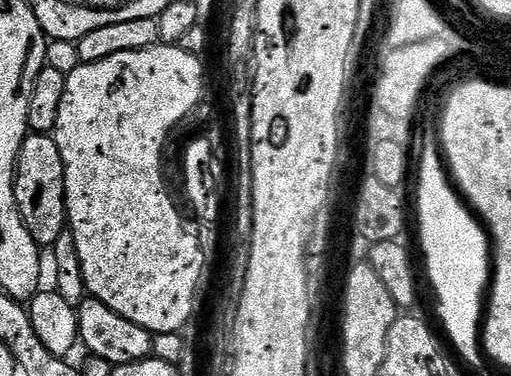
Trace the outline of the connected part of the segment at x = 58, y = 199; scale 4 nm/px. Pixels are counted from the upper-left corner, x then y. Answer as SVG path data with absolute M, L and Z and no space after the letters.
M29 134L20 147L20 156L16 162L16 208L20 210L26 229L30 229L30 237L41 249L52 249L58 237L66 229L66 208L64 206L64 166L62 153L58 153L58 145L52 135Z

